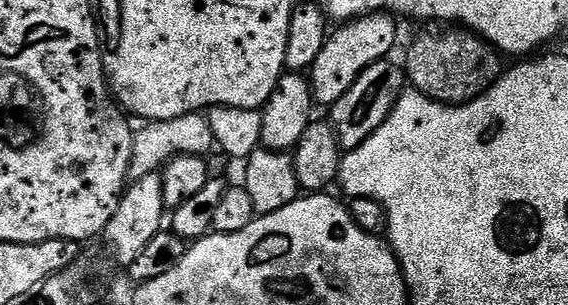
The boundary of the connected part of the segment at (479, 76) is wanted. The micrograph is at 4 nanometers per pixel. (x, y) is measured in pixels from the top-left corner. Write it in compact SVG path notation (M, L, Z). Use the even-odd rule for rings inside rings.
M451 27L448 33L427 33L407 49L405 77L418 93L443 105L467 105L477 99L504 72L500 54L482 37L462 28Z

